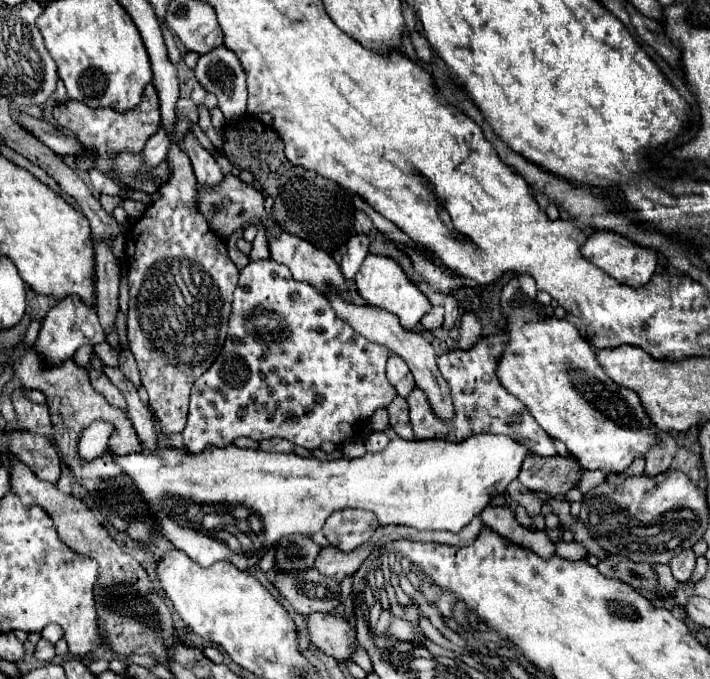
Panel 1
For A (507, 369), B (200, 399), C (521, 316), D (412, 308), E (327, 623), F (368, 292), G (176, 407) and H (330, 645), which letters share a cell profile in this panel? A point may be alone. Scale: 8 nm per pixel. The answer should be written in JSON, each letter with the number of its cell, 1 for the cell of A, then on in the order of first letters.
{"A":1,"B":2,"C":1,"D":3,"E":4,"F":3,"G":5,"H":4}

